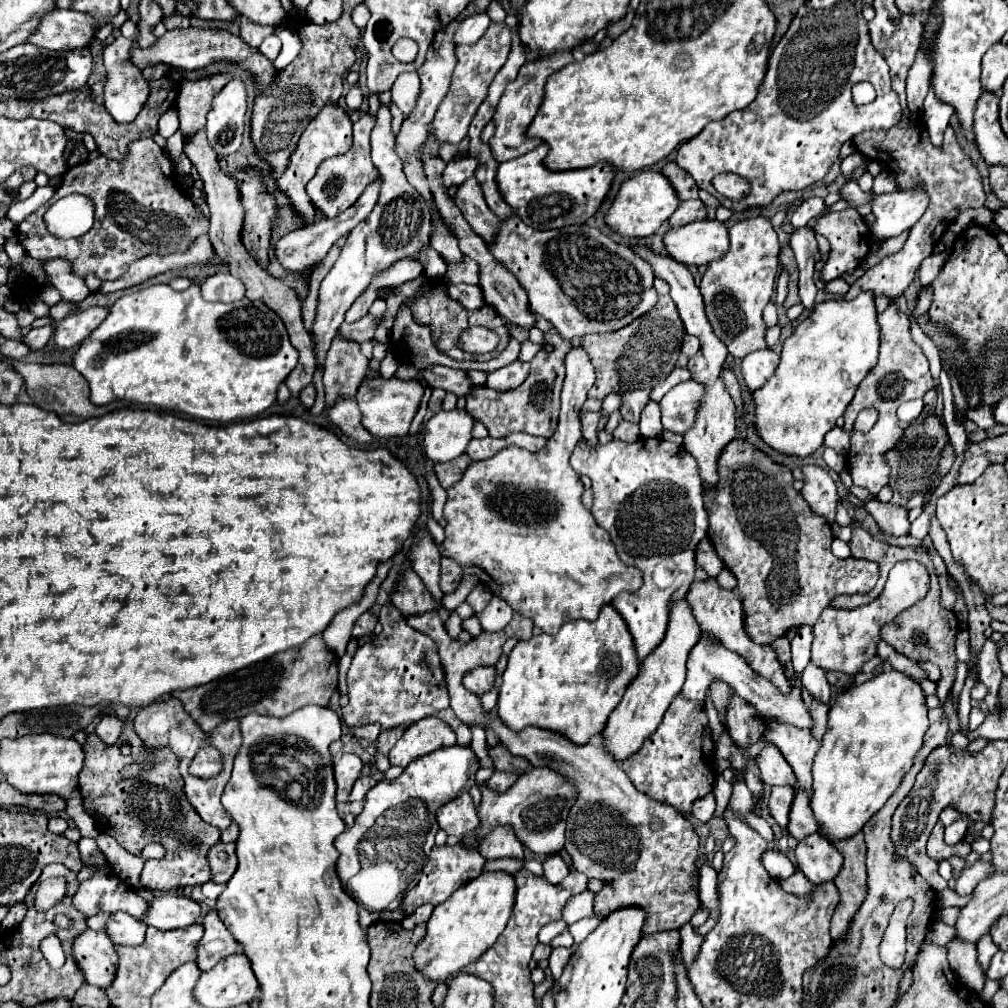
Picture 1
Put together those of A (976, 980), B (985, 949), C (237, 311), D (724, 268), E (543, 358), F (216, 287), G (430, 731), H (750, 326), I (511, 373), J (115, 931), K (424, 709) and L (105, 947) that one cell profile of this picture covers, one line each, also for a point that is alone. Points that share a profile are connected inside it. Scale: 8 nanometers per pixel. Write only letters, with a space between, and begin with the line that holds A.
A
B
C
D H
E
F
G
I
J
K
L

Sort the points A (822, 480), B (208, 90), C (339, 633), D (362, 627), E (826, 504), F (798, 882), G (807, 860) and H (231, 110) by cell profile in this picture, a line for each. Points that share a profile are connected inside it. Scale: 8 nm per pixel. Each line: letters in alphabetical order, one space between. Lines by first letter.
A E
B
C
D
F
G
H

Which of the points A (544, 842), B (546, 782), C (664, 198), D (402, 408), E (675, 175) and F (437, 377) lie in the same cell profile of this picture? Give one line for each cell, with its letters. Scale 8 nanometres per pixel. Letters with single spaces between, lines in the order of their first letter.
A B
C
D
E
F

